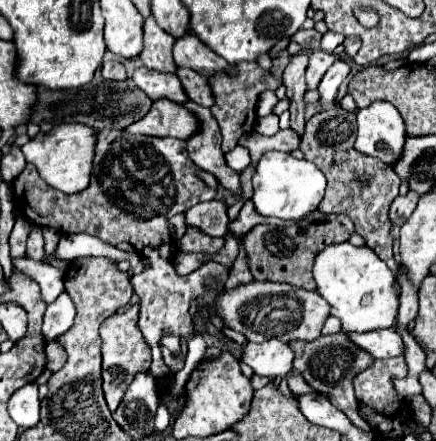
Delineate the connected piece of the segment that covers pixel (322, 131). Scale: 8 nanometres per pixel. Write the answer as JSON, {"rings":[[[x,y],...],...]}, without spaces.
{"rings":[[[327,106],[319,114],[307,120],[305,132],[301,138],[301,152],[305,160],[313,162],[319,166],[319,170],[327,176],[327,190],[321,200],[319,210],[329,214],[329,212],[341,212],[347,214],[353,224],[355,232],[365,238],[365,246],[373,248],[375,254],[387,262],[387,266],[395,272],[395,288],[401,292],[399,286],[399,266],[393,260],[393,238],[389,234],[391,222],[389,222],[389,206],[399,194],[399,176],[385,166],[381,160],[375,160],[367,154],[361,154],[353,148],[355,142],[355,114],[343,110],[341,106]]]}

